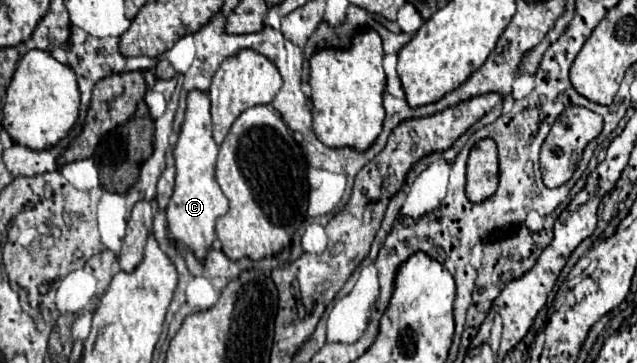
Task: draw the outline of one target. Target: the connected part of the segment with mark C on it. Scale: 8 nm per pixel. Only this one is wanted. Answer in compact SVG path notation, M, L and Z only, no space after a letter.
M189 92L187 114L181 126L181 136L173 150L175 156L175 190L165 208L169 224L169 240L179 242L195 254L197 260L205 260L207 252L215 240L215 222L229 212L229 200L223 196L219 184L215 182L215 164L219 148L211 136L211 114L209 96L203 92Z

